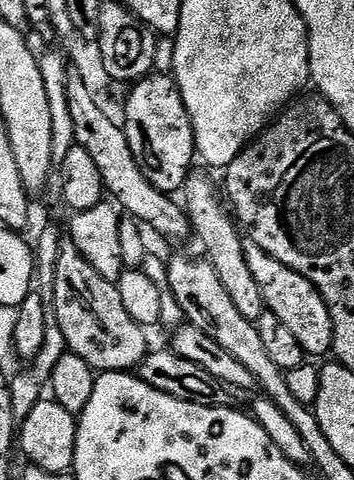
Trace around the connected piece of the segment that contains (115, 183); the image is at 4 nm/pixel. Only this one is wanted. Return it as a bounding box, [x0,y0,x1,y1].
[65,71,191,240]

